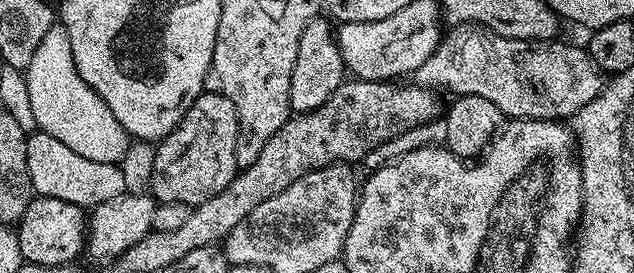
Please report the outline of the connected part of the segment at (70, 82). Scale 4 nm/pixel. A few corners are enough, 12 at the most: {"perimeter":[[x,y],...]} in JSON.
{"perimeter":[[61,23],[24,74],[35,123],[93,162],[132,138],[76,71]]}

